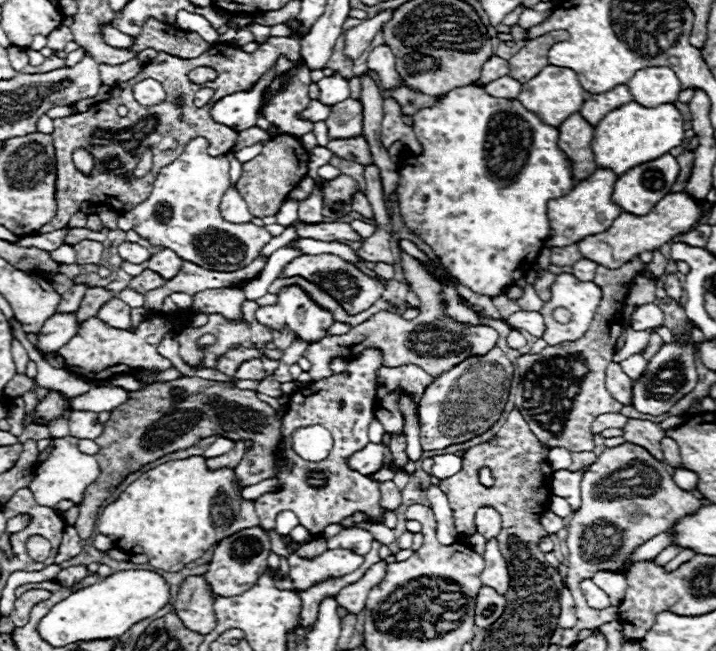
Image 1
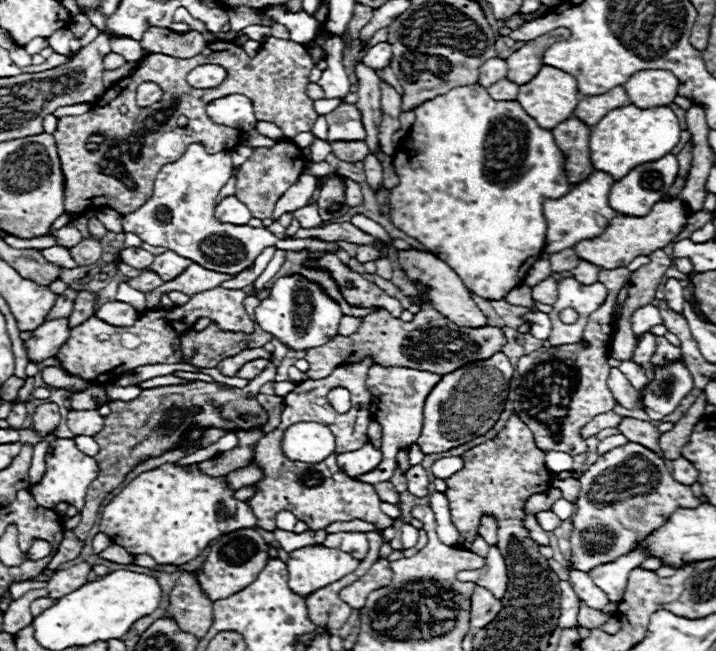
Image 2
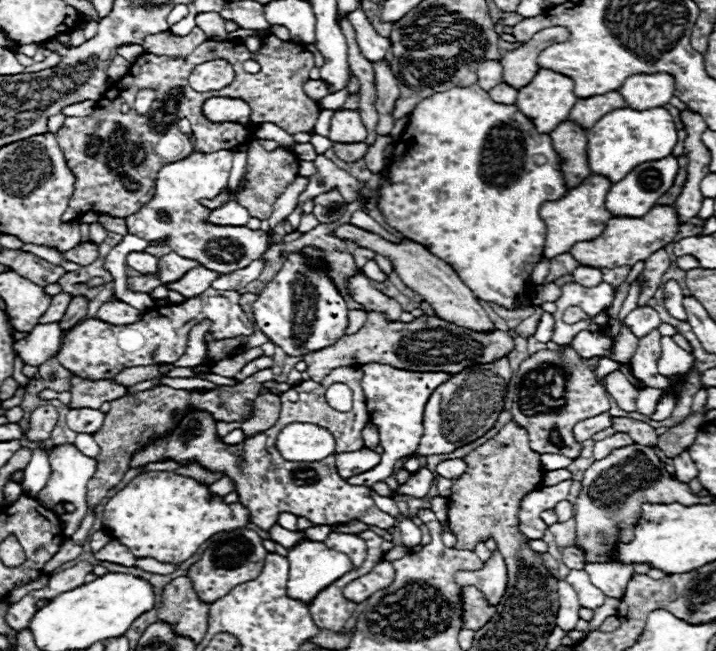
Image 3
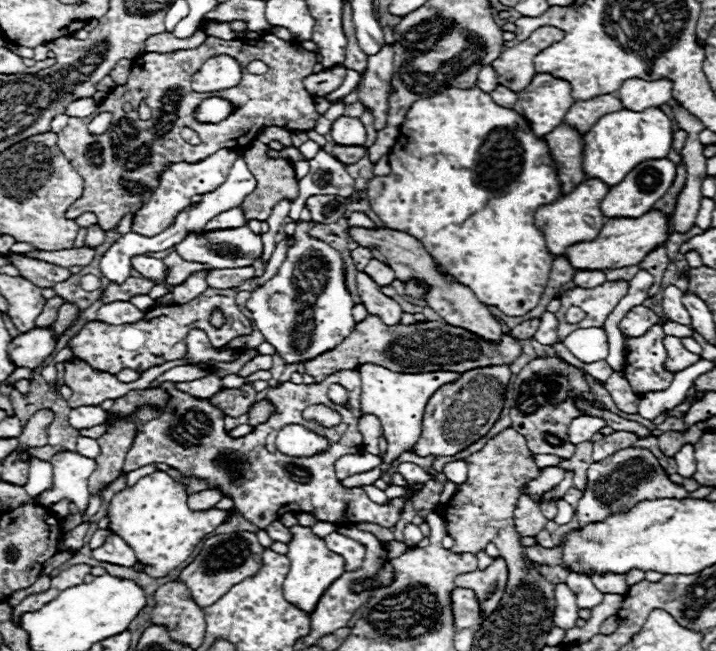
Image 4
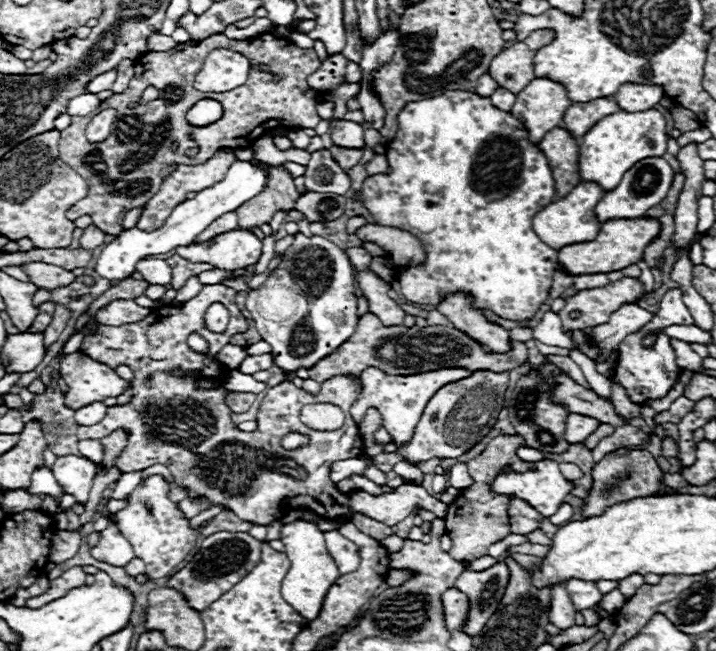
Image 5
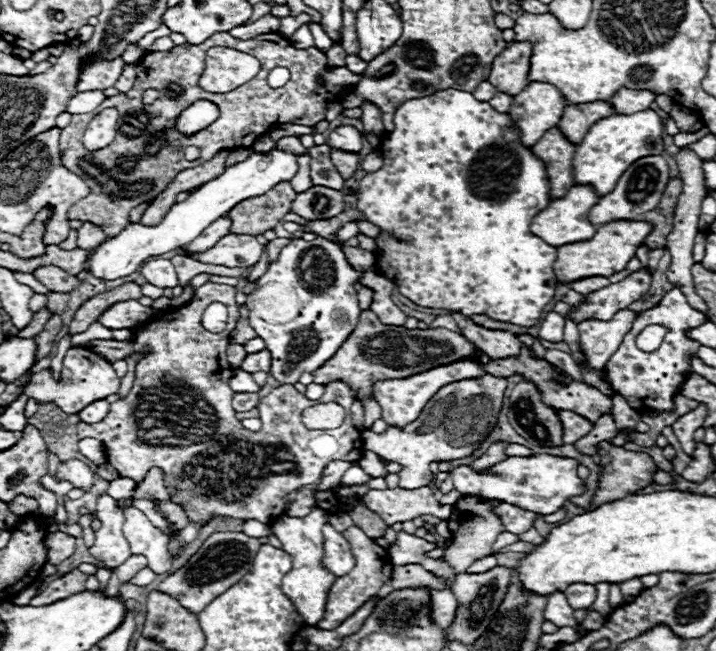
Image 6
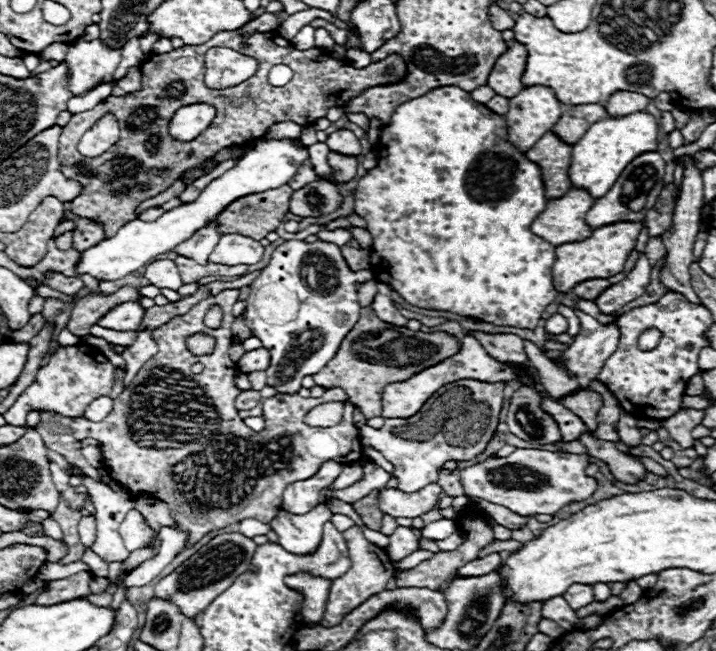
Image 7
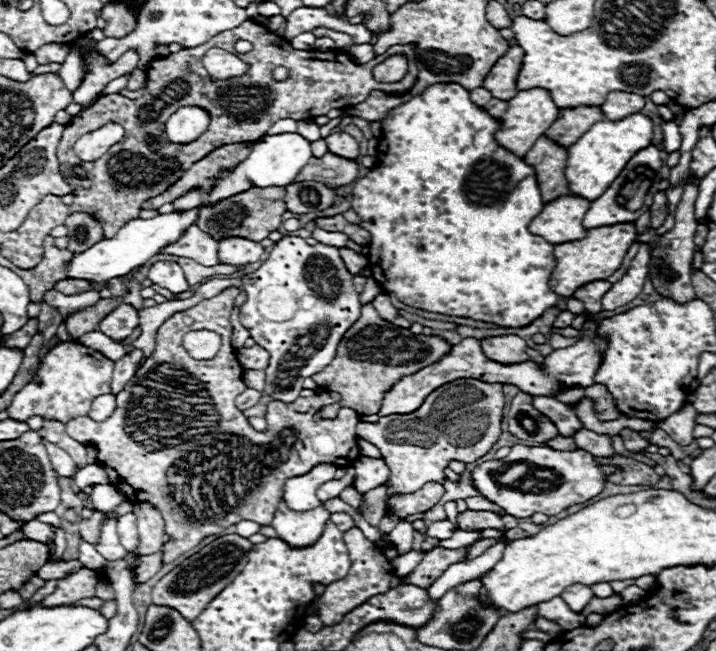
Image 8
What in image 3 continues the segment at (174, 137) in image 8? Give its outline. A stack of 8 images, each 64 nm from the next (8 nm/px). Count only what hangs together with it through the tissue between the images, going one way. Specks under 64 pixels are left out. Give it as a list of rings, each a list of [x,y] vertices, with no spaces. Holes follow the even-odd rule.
[[[210,98],[202,104],[202,114],[210,122],[248,122],[250,108],[236,98]]]

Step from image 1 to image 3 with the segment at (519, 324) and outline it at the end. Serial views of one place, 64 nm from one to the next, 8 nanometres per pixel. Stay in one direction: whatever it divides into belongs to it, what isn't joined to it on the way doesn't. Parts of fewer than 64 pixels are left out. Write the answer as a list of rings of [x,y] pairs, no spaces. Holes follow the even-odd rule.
[[[544,312],[542,314],[542,320],[540,320],[540,324],[538,324],[538,330],[536,330],[536,334],[534,334],[534,338],[538,340],[538,342],[550,342],[552,340],[552,332],[554,332],[554,316],[552,314],[548,314],[548,312]]]

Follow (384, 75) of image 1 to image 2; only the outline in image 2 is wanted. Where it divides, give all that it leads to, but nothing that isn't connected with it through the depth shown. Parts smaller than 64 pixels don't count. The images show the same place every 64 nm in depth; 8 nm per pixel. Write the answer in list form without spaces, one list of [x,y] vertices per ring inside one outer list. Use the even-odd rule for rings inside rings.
[[[378,42],[378,44],[370,46],[364,54],[364,64],[374,70],[382,70],[390,60],[392,60],[392,50],[390,50],[388,42]]]

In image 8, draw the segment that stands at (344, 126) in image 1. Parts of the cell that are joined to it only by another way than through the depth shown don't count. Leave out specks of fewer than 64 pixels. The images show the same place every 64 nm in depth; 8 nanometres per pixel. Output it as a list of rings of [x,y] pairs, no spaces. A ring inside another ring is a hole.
[[[336,132],[336,134],[330,134],[326,138],[328,142],[328,152],[336,154],[336,156],[342,156],[342,158],[352,158],[352,160],[358,160],[360,156],[360,148],[358,148],[358,142],[346,134],[346,132]]]

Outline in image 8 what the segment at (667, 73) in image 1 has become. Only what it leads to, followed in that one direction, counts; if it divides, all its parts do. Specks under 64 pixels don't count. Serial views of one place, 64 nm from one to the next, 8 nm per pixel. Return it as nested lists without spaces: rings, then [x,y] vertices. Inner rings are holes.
[[[610,92],[604,100],[604,104],[600,106],[600,110],[604,110],[606,120],[622,120],[624,116],[636,114],[644,108],[644,98],[638,94],[630,94],[630,92]]]

